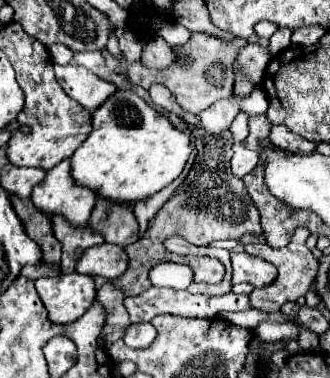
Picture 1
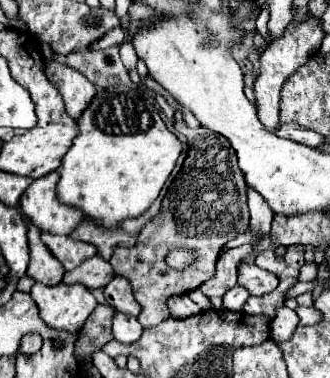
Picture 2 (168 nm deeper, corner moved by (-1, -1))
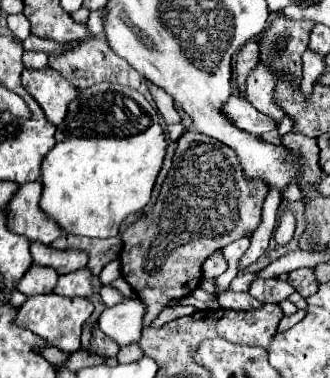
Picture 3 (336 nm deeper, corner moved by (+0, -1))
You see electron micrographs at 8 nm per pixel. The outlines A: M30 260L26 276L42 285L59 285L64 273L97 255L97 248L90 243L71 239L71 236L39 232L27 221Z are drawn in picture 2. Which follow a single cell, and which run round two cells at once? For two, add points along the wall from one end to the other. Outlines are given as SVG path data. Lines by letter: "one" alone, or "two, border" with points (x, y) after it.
A: two, border (41, 232), (39, 236), (40, 241), (66, 270)

